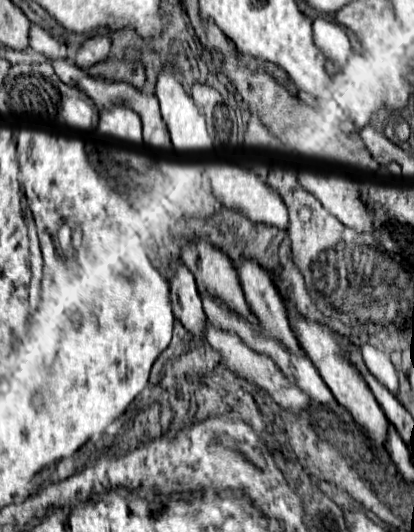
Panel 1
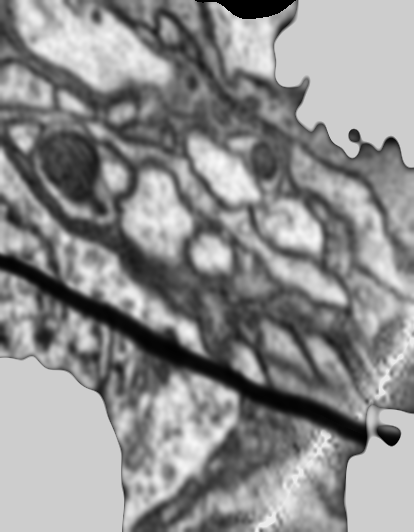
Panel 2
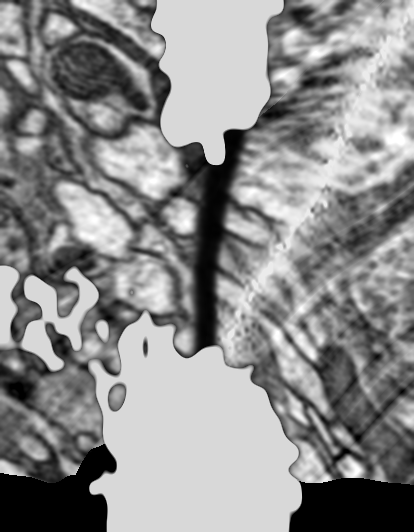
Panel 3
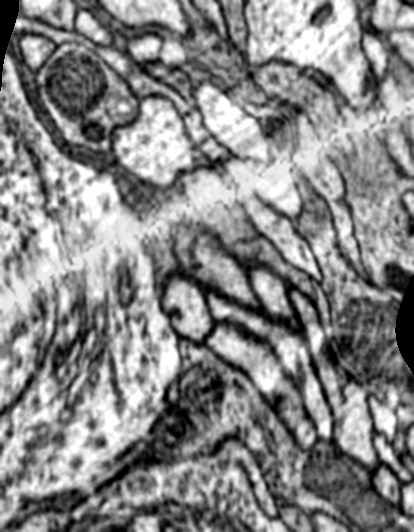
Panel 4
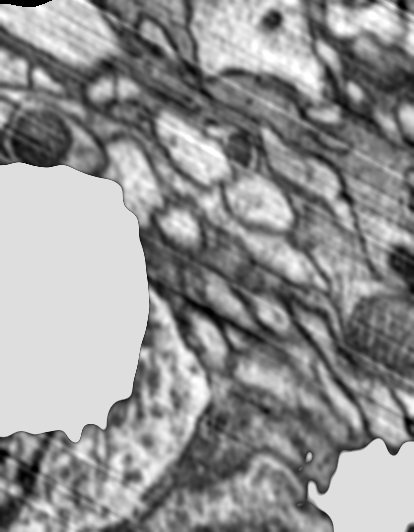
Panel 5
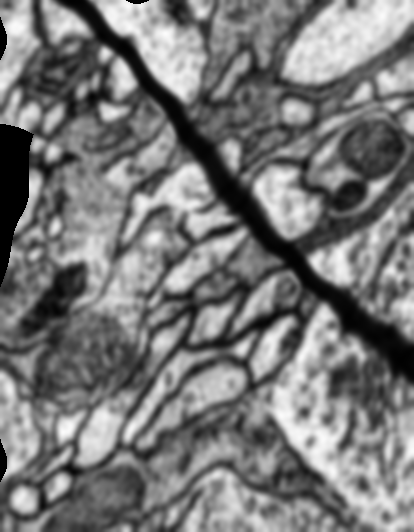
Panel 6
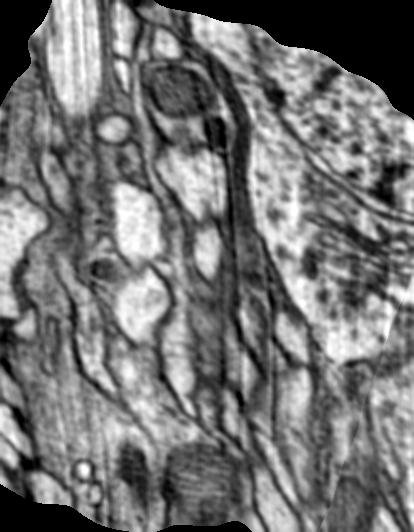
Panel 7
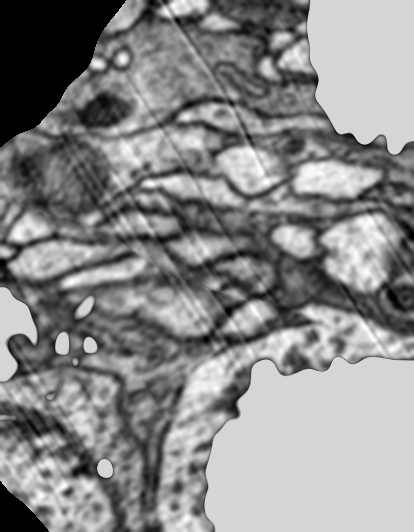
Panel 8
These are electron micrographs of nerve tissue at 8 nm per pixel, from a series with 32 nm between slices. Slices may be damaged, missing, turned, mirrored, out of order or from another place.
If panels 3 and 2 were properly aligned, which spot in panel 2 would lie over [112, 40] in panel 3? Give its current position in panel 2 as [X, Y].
[38, 183]

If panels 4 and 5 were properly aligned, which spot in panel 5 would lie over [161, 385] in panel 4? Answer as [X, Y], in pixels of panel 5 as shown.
[192, 420]

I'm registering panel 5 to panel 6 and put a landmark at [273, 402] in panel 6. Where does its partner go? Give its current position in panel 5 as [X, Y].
[205, 387]

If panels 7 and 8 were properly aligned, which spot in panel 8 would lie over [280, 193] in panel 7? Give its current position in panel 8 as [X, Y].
[356, 355]

